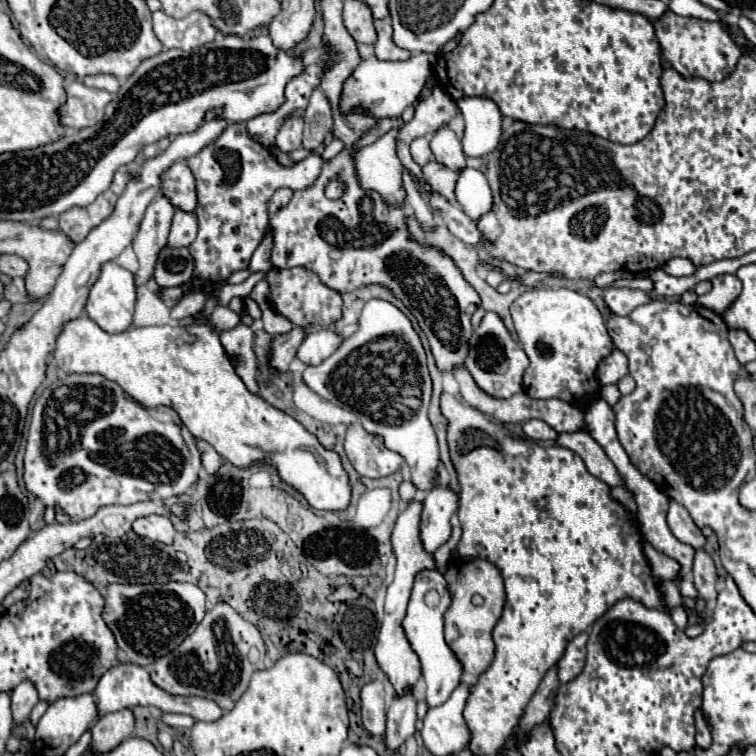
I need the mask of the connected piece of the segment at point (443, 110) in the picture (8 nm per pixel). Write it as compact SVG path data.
M436 86L426 100L418 102L414 118L408 124L404 124L404 128L398 132L398 142L410 144L414 138L430 134L428 130L440 130L456 114L458 114L456 100L452 100L440 86Z

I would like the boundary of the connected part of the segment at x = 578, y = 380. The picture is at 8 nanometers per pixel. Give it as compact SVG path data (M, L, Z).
M536 288L518 296L510 312L520 344L530 358L530 366L524 372L524 390L528 396L560 398L574 406L580 400L592 404L600 398L594 370L614 346L602 314L588 296L568 288Z

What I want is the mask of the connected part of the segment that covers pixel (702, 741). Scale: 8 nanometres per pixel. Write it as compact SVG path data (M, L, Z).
M700 708L695 711L694 717L696 727L696 745L700 746L700 748L709 748L712 743L711 732Z

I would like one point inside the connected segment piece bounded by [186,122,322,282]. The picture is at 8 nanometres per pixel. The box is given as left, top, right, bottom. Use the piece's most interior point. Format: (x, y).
(235, 177)

